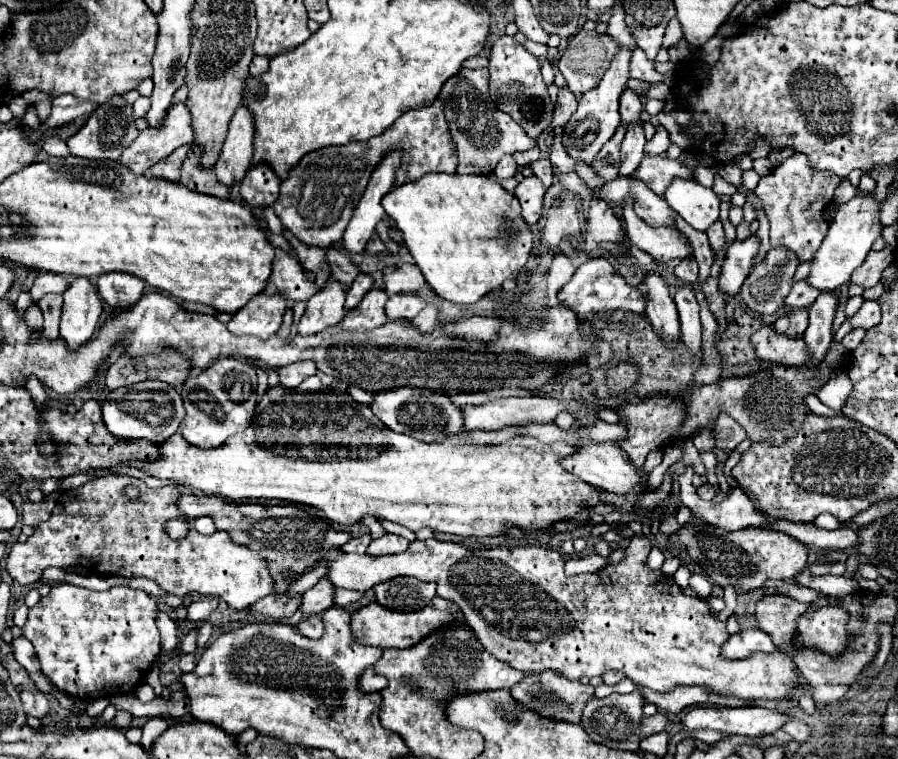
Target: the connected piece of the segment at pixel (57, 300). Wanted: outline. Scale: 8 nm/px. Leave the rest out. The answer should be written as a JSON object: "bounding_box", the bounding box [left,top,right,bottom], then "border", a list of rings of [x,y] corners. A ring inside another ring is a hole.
{"bounding_box":[38,293,62,339],"border":[[[46,293],[38,301],[42,315],[44,315],[44,337],[46,339],[56,339],[58,337],[58,321],[60,321],[60,311],[62,311],[62,295],[58,293]]]}

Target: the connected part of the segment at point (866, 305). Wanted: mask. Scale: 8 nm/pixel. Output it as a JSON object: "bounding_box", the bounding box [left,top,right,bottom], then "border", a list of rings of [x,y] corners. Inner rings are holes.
{"bounding_box":[832,300,881,342],"border":[[[864,300],[859,311],[851,318],[846,319],[844,323],[833,336],[832,340],[841,342],[843,337],[852,329],[861,327],[868,330],[876,326],[881,320],[881,308],[876,301]]]}

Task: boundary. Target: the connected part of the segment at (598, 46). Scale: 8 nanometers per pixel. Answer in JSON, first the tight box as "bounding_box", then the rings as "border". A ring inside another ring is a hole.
{"bounding_box":[558,29,618,95],"border":[[[580,29],[568,43],[558,67],[568,87],[580,95],[598,85],[614,53],[618,53],[618,45],[614,45],[606,33]]]}

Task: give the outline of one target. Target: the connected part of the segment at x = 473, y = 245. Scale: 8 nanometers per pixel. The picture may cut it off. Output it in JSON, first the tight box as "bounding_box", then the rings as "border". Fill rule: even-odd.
{"bounding_box":[382,173,532,305],"border":[[[426,173],[416,181],[396,185],[382,199],[382,207],[400,229],[404,245],[408,247],[432,291],[458,305],[476,303],[486,293],[500,289],[506,279],[514,279],[526,265],[532,249],[530,225],[522,221],[522,215],[514,219],[514,193],[506,191],[486,175]]]}

